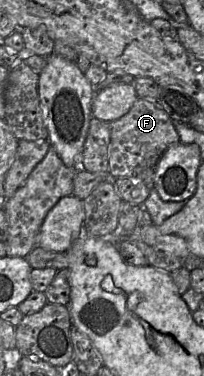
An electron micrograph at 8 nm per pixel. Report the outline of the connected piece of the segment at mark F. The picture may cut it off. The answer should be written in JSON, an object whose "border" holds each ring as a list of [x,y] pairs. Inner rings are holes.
{"border":[[[138,98],[130,110],[121,118],[110,122],[109,170],[114,178],[139,179],[153,187],[157,163],[165,150],[180,142],[174,123],[158,100]]]}

